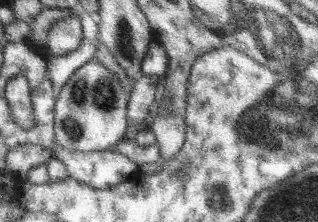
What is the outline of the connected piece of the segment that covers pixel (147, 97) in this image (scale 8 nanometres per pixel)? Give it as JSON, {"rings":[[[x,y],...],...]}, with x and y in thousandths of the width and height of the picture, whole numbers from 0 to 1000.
{"rings":[[[440,338],[418,369],[396,491],[396,527],[412,590],[425,586],[440,545],[456,536],[469,509],[469,486],[487,446],[494,383],[509,351],[503,338]]]}

